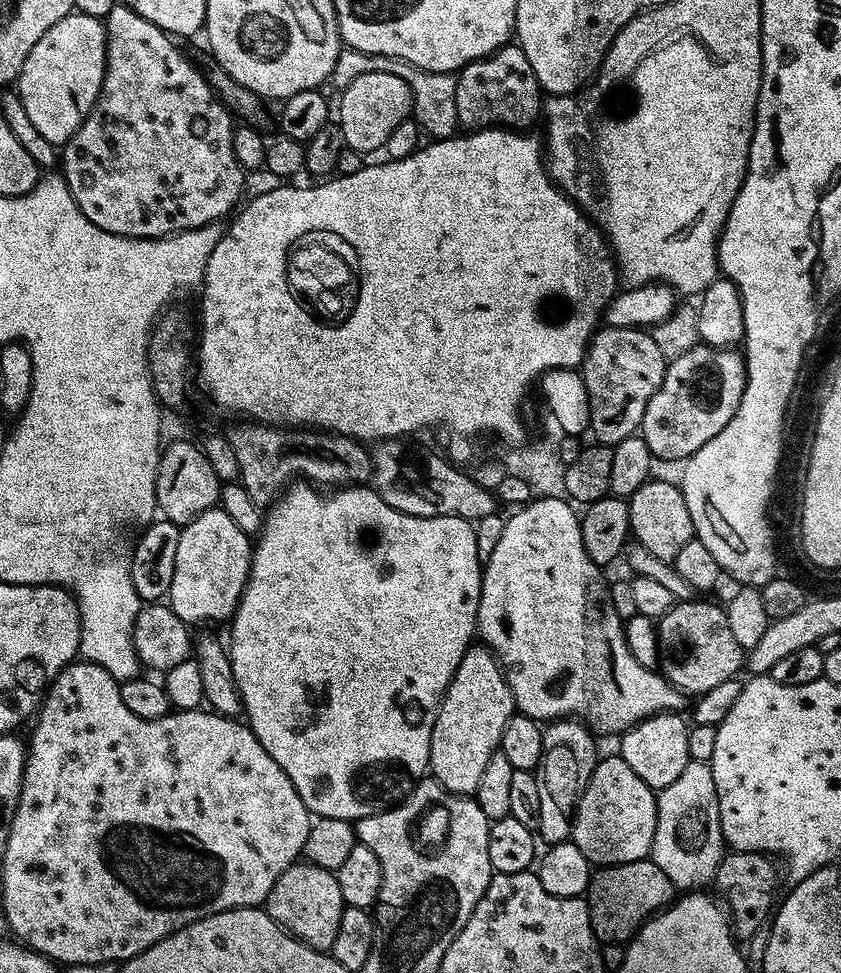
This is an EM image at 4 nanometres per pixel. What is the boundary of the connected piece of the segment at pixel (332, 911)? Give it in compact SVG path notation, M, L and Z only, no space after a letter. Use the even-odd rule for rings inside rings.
M307 862L291 864L280 875L266 901L268 915L285 932L317 950L331 949L345 907L342 890L338 890L335 872L327 872Z

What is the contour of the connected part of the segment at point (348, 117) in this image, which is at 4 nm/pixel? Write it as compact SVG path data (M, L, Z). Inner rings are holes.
M367 72L362 78L354 78L350 86L339 93L340 117L338 123L340 133L344 136L345 145L361 154L380 152L390 134L394 134L394 126L398 122L409 119L412 115L412 95L410 86L402 82L402 78L385 72Z

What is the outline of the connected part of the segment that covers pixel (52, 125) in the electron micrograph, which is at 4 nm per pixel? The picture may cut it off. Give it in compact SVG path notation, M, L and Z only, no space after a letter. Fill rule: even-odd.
M73 10L34 42L34 50L30 50L18 77L18 91L30 122L46 142L67 144L90 114L102 90L107 41L103 20Z

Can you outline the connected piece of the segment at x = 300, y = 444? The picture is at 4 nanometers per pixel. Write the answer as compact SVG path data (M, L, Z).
M259 422L237 424L227 438L238 458L238 482L262 510L275 504L297 478L316 486L364 486L372 480L372 454L361 441L319 430L293 430Z

